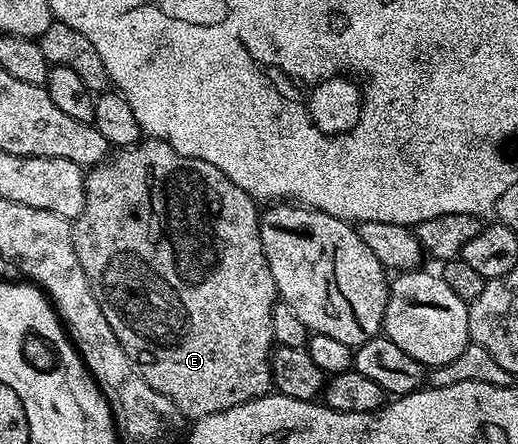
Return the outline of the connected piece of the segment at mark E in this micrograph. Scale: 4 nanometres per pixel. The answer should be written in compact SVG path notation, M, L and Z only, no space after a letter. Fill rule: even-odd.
M148 137L130 149L116 149L107 159L87 170L84 179L84 209L72 221L72 242L78 255L78 263L82 271L86 271L86 279L94 291L94 299L98 299L98 307L102 307L102 315L106 315L106 323L110 323L110 331L118 335L118 343L122 343L122 351L135 365L136 370L162 395L174 403L181 418L199 419L206 415L214 415L218 411L226 411L235 405L266 397L273 392L272 383L272 328L270 315L274 311L278 294L274 275L270 275L270 263L266 263L266 251L262 251L260 238L260 214L256 198L251 197L238 183L230 183L218 167L210 167L202 159L184 157L170 143L159 141L157 137Z

